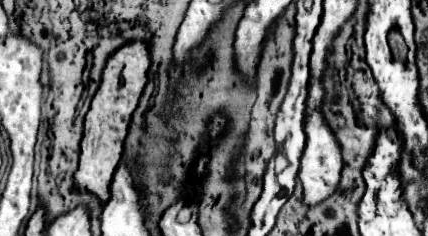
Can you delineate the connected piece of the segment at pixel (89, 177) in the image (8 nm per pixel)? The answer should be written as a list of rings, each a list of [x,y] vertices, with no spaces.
[[[135,41],[135,43],[129,43],[129,45],[121,47],[119,51],[115,51],[103,69],[101,85],[91,101],[89,113],[85,115],[81,157],[79,157],[77,173],[73,175],[73,189],[93,193],[101,205],[105,205],[109,201],[109,185],[111,185],[115,169],[119,167],[119,161],[121,161],[127,125],[129,125],[131,113],[135,111],[139,97],[143,93],[149,65],[151,65],[151,59],[149,59],[149,51],[147,51],[145,43]]]

